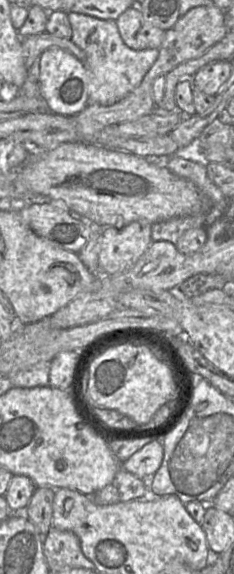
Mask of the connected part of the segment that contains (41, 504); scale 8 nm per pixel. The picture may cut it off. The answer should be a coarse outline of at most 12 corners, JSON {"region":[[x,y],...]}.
{"region":[[37,487],[26,507],[44,537],[52,529],[52,488]]}

